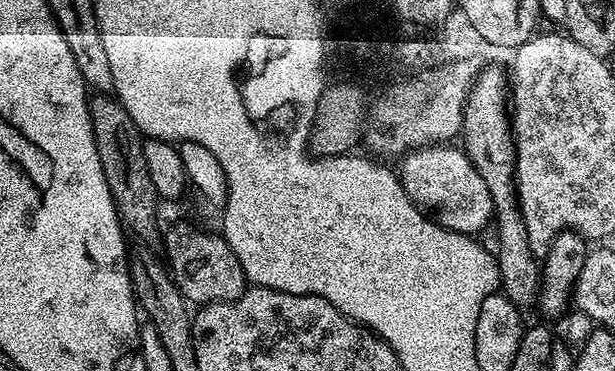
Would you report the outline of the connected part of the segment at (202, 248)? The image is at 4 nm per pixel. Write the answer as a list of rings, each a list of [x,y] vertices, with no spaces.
[[[171,224],[164,233],[164,245],[166,241],[164,257],[182,296],[187,302],[194,304],[195,301],[195,306],[198,307],[211,305],[213,301],[240,299],[240,295],[247,291],[248,282],[240,267],[240,259],[236,259],[225,237],[217,232],[205,233],[194,225],[184,224]]]

